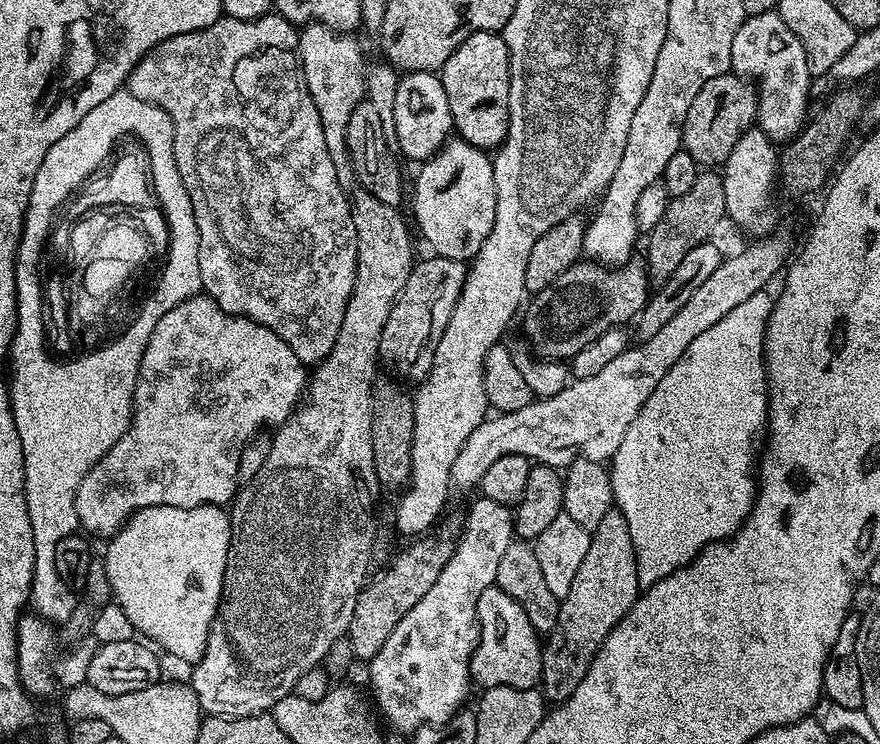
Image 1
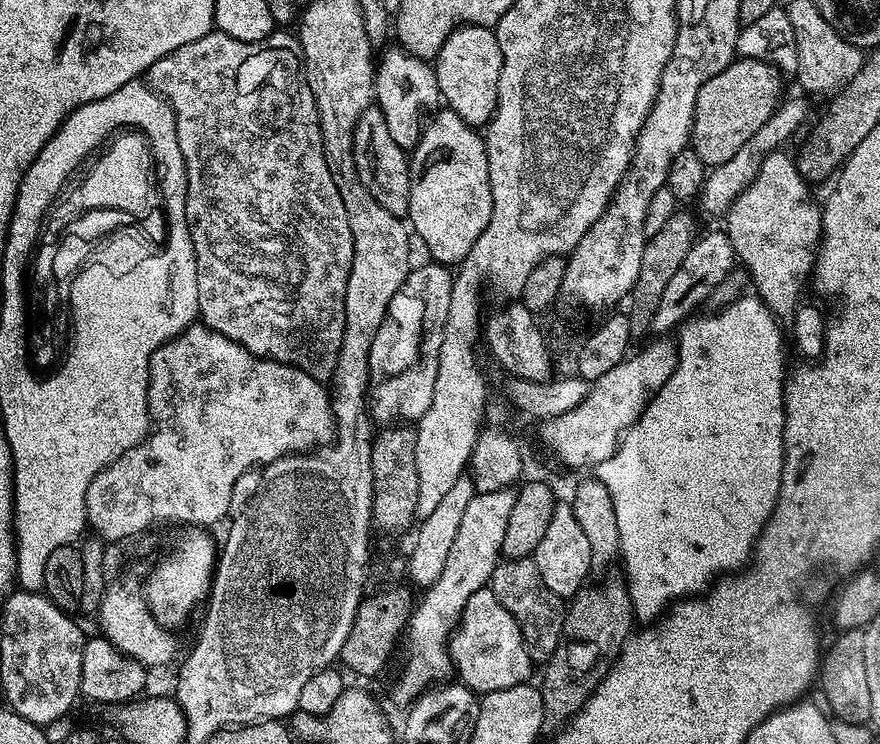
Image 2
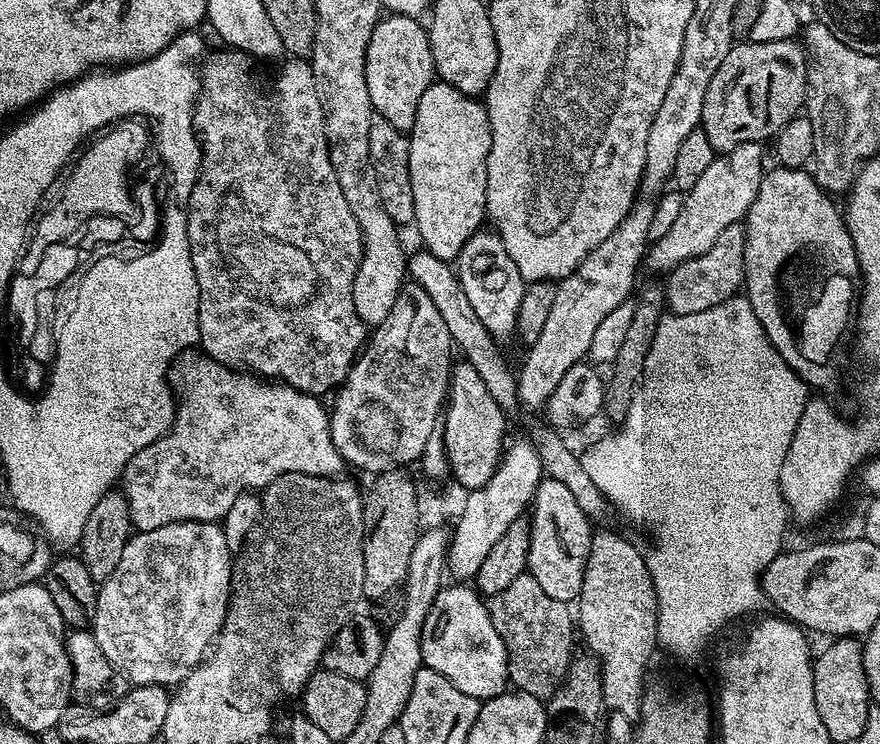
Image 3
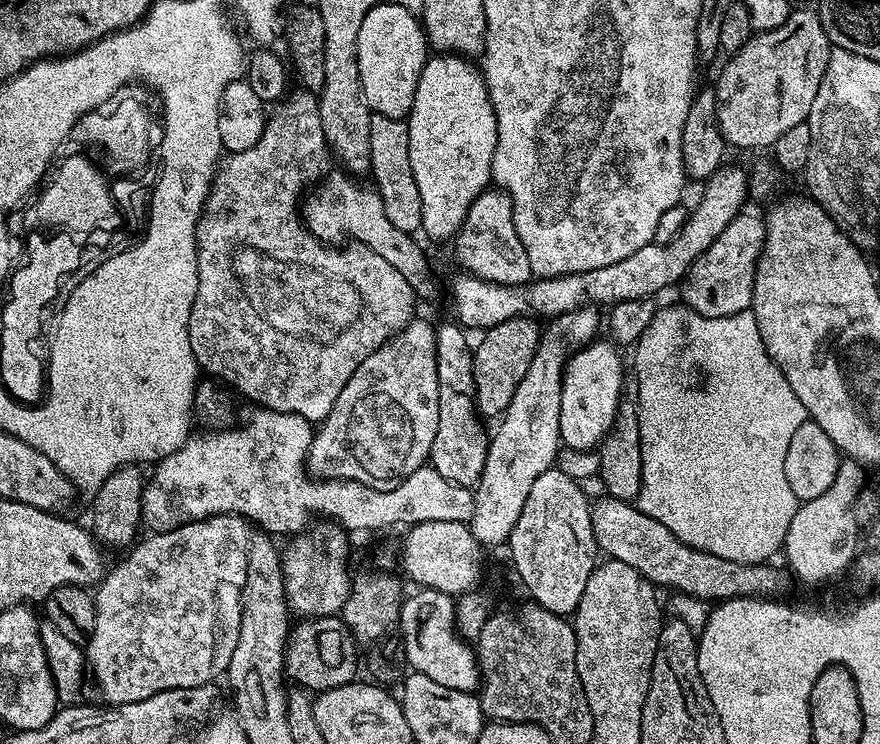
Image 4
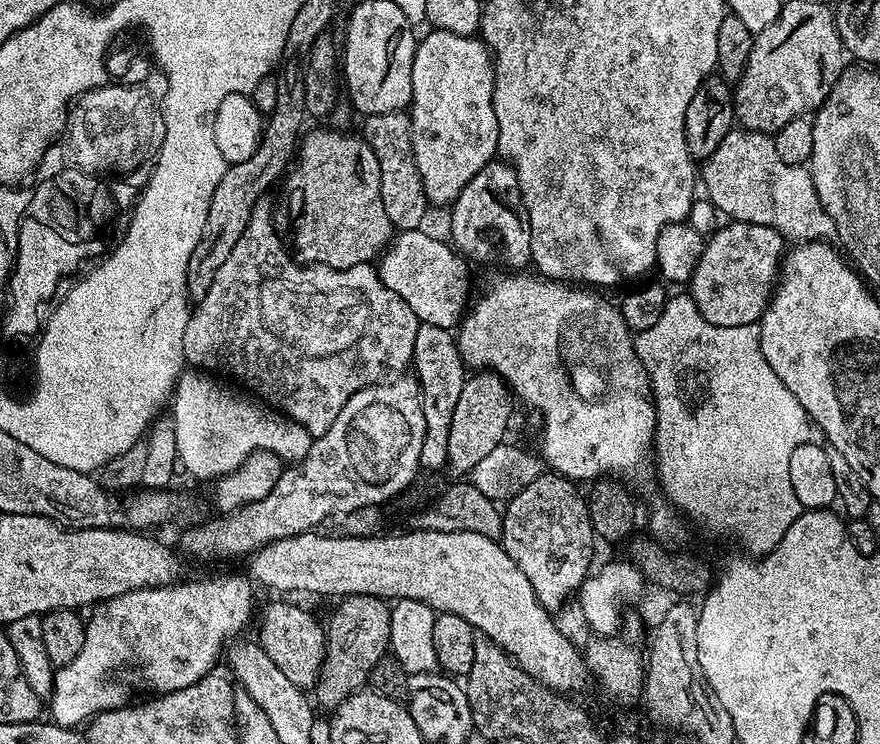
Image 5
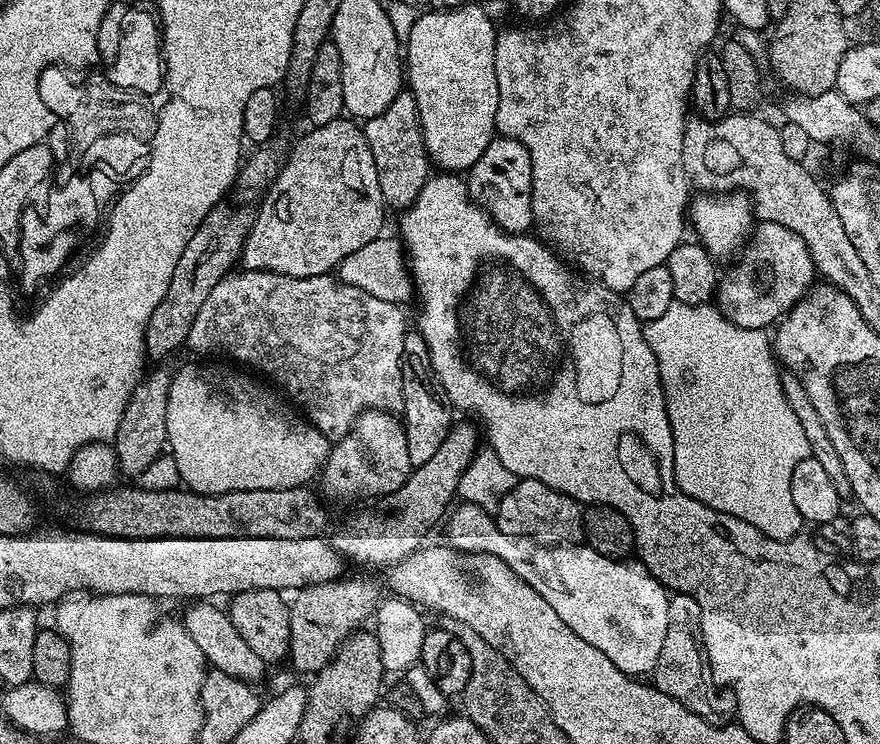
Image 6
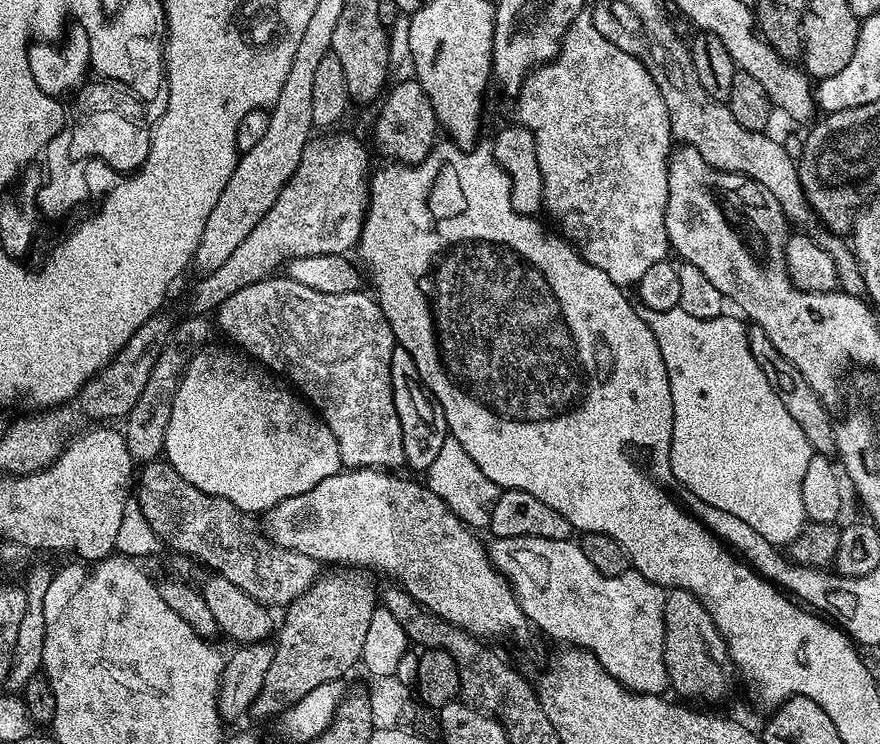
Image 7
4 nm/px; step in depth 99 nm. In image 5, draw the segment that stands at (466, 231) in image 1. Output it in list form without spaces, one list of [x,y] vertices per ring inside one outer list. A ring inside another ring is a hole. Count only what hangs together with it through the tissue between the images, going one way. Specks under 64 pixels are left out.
[[[437,28],[419,37],[412,75],[412,145],[429,205],[451,205],[462,186],[497,155],[492,53],[479,35],[450,34]]]

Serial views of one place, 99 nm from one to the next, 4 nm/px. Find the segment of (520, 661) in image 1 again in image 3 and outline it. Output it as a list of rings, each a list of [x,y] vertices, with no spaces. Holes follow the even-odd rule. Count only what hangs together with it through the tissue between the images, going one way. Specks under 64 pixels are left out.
[[[464,582],[449,583],[441,588],[440,593],[434,598],[432,611],[428,613],[424,623],[422,658],[424,659],[423,667],[442,674],[442,678],[454,682],[454,686],[458,686],[458,690],[462,690],[462,694],[470,694],[470,698],[481,702],[502,694],[510,684],[508,651],[498,630],[494,630],[491,607],[485,603],[475,587]]]

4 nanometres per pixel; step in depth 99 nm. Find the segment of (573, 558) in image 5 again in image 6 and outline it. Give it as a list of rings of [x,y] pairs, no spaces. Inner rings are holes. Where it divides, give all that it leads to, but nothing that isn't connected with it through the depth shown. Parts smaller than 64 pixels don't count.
[[[520,480],[505,494],[494,515],[498,530],[511,536],[535,538],[542,544],[571,545],[582,536],[581,505],[537,480]]]

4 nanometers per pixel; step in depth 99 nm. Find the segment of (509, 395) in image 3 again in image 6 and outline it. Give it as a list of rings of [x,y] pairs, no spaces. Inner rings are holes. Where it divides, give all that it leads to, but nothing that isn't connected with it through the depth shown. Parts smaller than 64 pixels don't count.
[[[341,118],[307,130],[309,132],[286,156],[276,181],[263,193],[260,208],[255,209],[252,229],[240,251],[239,263],[247,271],[273,272],[294,278],[327,276],[335,273],[340,263],[354,251],[378,239],[385,229],[386,205],[378,184],[374,154],[370,154],[363,127],[355,119]]]

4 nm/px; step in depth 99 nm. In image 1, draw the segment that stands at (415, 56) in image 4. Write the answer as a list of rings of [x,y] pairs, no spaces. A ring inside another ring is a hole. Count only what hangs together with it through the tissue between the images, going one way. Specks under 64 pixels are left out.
[[[405,71],[399,77],[394,94],[394,123],[397,149],[401,157],[409,156],[415,162],[423,162],[436,155],[448,143],[454,132],[450,102],[446,102],[446,90],[435,71]]]

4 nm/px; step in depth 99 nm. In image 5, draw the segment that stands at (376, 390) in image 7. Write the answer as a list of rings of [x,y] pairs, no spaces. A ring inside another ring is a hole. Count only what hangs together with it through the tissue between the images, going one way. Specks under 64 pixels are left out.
[[[268,202],[256,204],[242,238],[238,238],[238,246],[234,246],[234,250],[230,250],[230,256],[226,258],[226,262],[222,262],[222,266],[218,266],[214,280],[210,282],[210,288],[206,290],[204,296],[199,297],[198,303],[200,305],[197,308],[195,305],[191,309],[186,322],[186,334],[182,338],[184,358],[193,369],[231,378],[237,385],[243,386],[249,393],[255,394],[265,404],[275,408],[277,412],[283,412],[294,422],[298,422],[315,438],[326,434],[326,430],[330,430],[330,426],[334,426],[334,418],[338,418],[342,406],[346,406],[346,402],[350,402],[350,398],[354,394],[358,394],[358,390],[367,388],[369,384],[383,381],[387,377],[384,376],[387,372],[400,374],[411,365],[414,338],[418,338],[421,323],[406,302],[380,281],[377,269],[371,263],[355,264],[349,268],[328,268],[325,264],[297,262],[290,255],[285,241],[284,244],[280,241],[276,228],[278,229],[278,224],[274,219],[273,205],[271,208]]]

